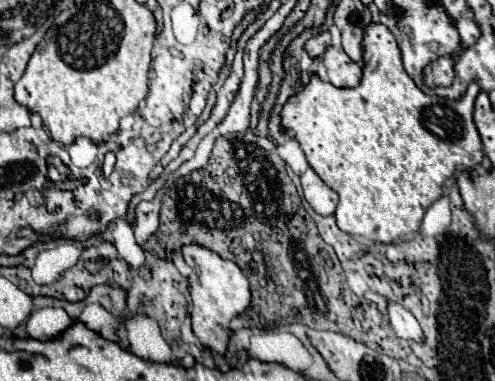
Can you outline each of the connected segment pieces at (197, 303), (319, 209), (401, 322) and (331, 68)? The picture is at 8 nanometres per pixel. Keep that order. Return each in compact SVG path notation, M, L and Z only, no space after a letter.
M186 245L182 247L184 261L192 267L190 281L190 297L192 297L192 329L198 337L200 345L224 355L230 343L230 321L244 313L244 309L250 305L250 283L248 277L240 271L240 267L232 261L222 259L220 255L214 255L214 251L198 245Z
M308 167L302 175L302 191L312 209L320 215L332 215L338 205L338 195L326 187L326 183L316 175L312 167Z
M388 303L388 311L390 311L390 325L392 325L394 333L400 339L424 343L422 327L414 319L414 315L410 315L410 311L406 311L404 307L400 307L398 303Z
M330 47L324 53L324 67L328 73L328 81L334 87L356 87L362 79L362 69L354 63L342 49Z

